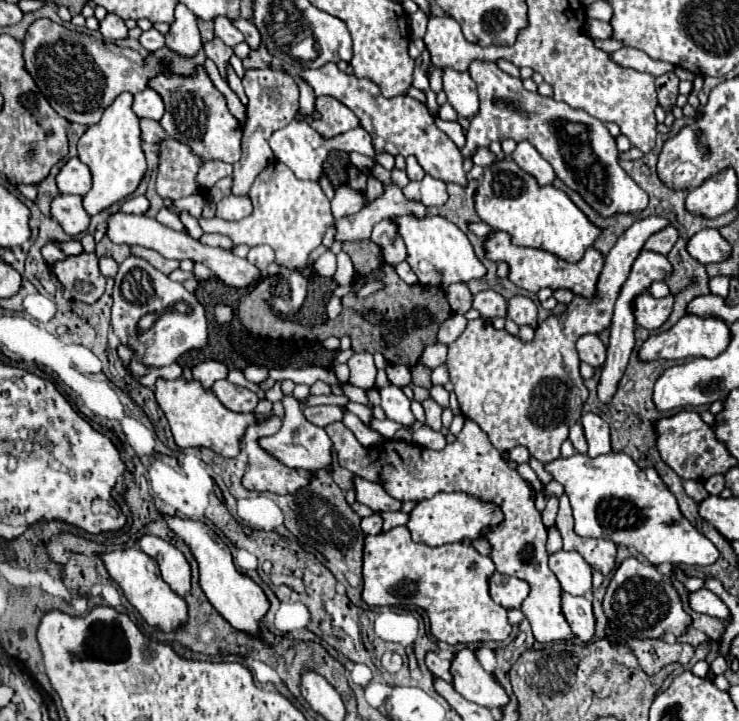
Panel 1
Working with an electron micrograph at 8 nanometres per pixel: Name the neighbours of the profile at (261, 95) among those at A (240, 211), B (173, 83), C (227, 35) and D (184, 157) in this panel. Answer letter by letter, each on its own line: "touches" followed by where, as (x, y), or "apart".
A: touches (238, 196)
B: touches (241, 145)
C: apart
D: apart

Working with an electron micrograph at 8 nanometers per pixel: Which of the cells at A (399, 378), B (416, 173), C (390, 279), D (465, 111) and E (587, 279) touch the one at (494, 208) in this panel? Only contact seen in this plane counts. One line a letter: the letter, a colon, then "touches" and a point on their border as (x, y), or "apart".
A: apart
B: apart
C: apart
D: apart
E: touches (542, 249)

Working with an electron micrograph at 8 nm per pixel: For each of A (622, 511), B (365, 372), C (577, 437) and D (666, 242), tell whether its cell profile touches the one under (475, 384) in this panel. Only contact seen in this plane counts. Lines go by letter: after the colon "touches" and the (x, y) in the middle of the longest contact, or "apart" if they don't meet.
A: touches (552, 460)
B: apart
C: touches (570, 427)
D: touches (654, 233)

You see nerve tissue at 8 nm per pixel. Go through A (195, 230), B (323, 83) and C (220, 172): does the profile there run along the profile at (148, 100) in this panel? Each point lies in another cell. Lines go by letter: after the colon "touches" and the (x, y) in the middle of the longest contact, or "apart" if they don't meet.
A: apart
B: apart
C: apart

